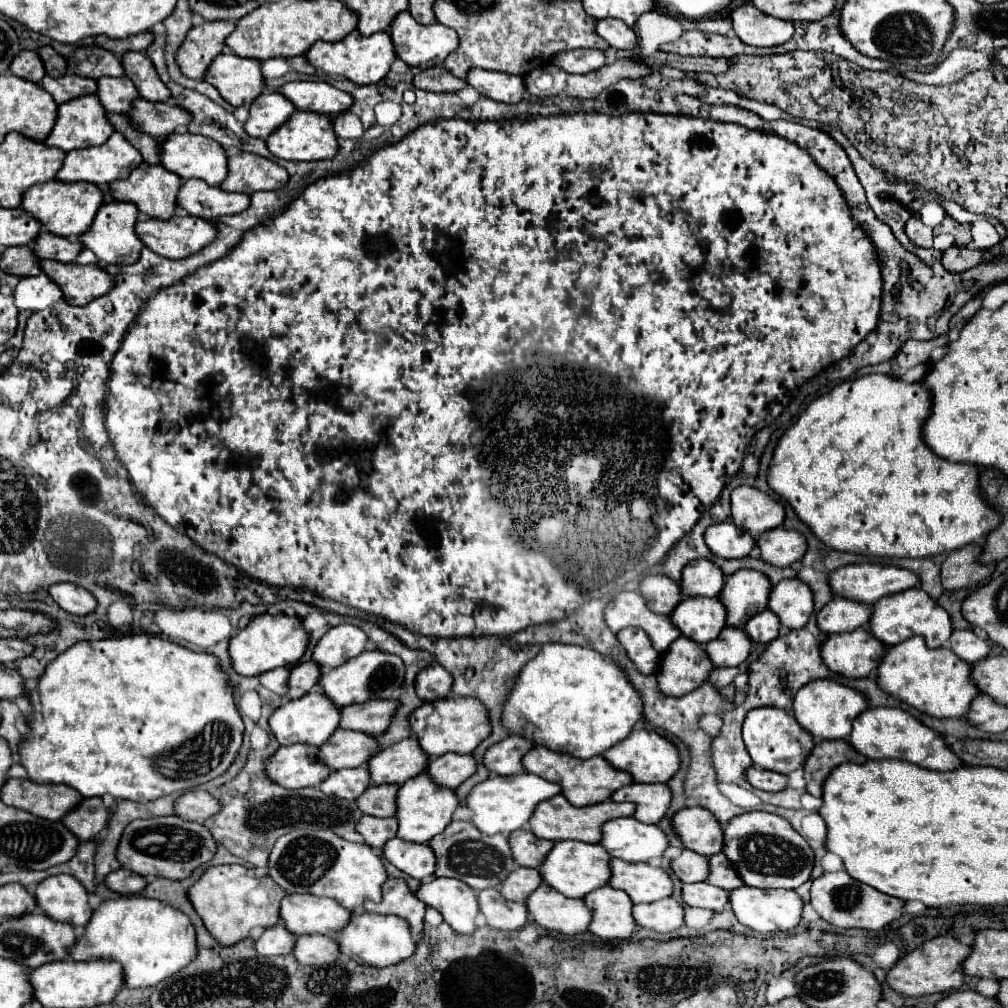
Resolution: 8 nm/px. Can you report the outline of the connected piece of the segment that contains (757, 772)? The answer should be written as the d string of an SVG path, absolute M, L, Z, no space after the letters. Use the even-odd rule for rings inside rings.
M750 766L746 772L746 780L754 786L754 788L760 788L760 790L766 790L766 792L778 792L786 786L786 776L782 774L776 774L776 772L770 772L770 770L762 770L762 768L754 768Z

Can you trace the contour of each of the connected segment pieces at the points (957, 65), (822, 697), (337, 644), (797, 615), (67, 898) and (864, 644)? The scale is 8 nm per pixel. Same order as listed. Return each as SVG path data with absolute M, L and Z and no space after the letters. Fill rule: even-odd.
M956 48L950 52L950 56L932 72L920 74L920 72L904 72L902 76L924 82L924 84L954 84L966 74L980 70L980 68L990 68L992 58L988 58L990 52L978 52L978 50L968 50L968 48Z
M814 680L808 686L802 686L794 698L792 714L796 722L810 732L816 740L846 740L852 732L854 718L868 708L864 694L838 684L834 680Z
M334 626L318 640L312 652L312 660L322 668L336 668L346 660L358 656L364 650L366 640L366 634L358 626Z
M798 578L782 580L770 590L768 610L774 612L784 628L802 628L814 608L812 590Z
M58 874L46 878L38 884L34 896L36 904L48 918L56 922L68 922L76 930L82 930L92 916L88 894L74 876Z
M864 628L832 634L820 648L824 664L846 678L868 678L874 676L886 646L878 642Z

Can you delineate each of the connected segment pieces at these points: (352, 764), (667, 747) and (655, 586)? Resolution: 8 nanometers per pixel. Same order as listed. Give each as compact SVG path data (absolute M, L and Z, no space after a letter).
M336 730L324 746L318 750L318 762L332 770L340 768L356 768L366 764L370 754L376 752L376 740L368 734L352 732L352 730Z
M634 730L628 734L628 738L624 738L622 742L618 742L616 746L612 746L610 750L606 750L602 754L606 758L608 764L612 764L618 770L624 770L632 776L634 784L656 784L656 782L668 782L678 766L680 766L680 758L678 758L678 750L660 734L656 732L648 732L648 730Z
M648 574L638 584L640 594L648 602L648 608L656 614L670 614L674 606L682 600L678 582L672 582L668 576L662 574Z

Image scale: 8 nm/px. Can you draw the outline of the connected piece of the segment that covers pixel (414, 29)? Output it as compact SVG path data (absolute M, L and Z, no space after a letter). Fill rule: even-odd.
M400 12L394 18L390 36L396 46L396 56L412 68L440 66L460 42L452 28L440 22L430 26L418 24L408 12Z

